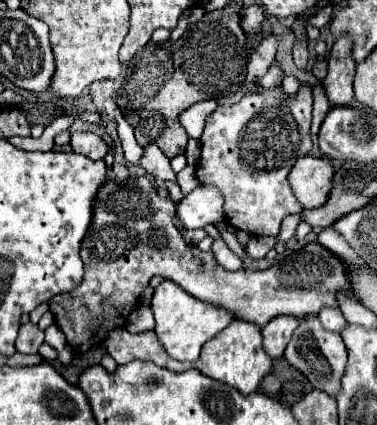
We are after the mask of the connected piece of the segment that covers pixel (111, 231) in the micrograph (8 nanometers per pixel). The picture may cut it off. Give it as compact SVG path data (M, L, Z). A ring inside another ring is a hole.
M150 175L128 177L126 181L110 177L106 183L102 183L102 191L98 191L98 199L94 199L94 223L90 223L90 231L86 231L80 243L80 257L84 261L84 279L72 293L64 293L48 301L50 313L54 315L60 331L66 335L66 343L74 355L88 351L96 343L102 343L110 333L110 329L124 327L128 315L138 305L142 291L148 287L148 281L154 275L162 275L164 279L170 279L180 287L186 287L186 291L198 299L216 305L222 303L222 307L230 307L230 311L234 313L238 311L236 315L240 319L256 323L258 327L264 327L276 315L304 317L308 313L318 313L320 307L324 305L336 307L338 291L352 295L348 275L342 263L330 251L320 247L316 241L304 245L300 251L286 255L284 259L280 259L278 263L274 263L264 271L250 269L226 271L222 265L218 265L218 261L210 251L200 251L196 245L184 241L182 233L172 223L174 215L176 205L168 197L158 195L158 189Z

